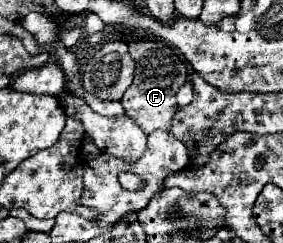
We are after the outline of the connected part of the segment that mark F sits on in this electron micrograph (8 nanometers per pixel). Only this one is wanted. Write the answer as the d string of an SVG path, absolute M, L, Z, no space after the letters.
M132 41L128 43L130 55L136 61L134 83L120 99L124 113L136 121L136 125L150 135L156 129L170 129L170 121L178 109L176 93L188 79L188 65L176 47L166 41Z

